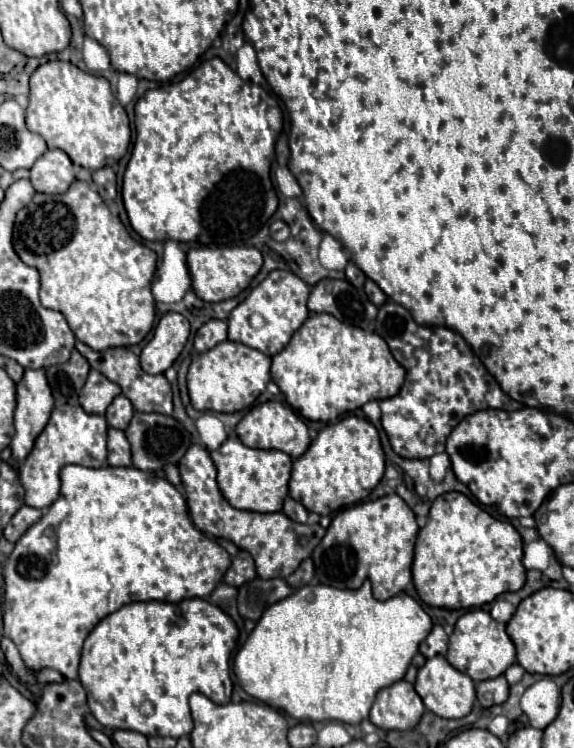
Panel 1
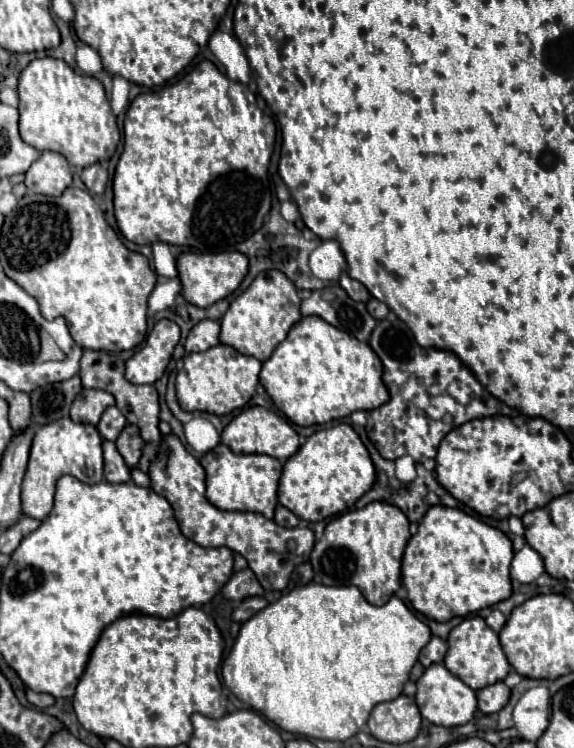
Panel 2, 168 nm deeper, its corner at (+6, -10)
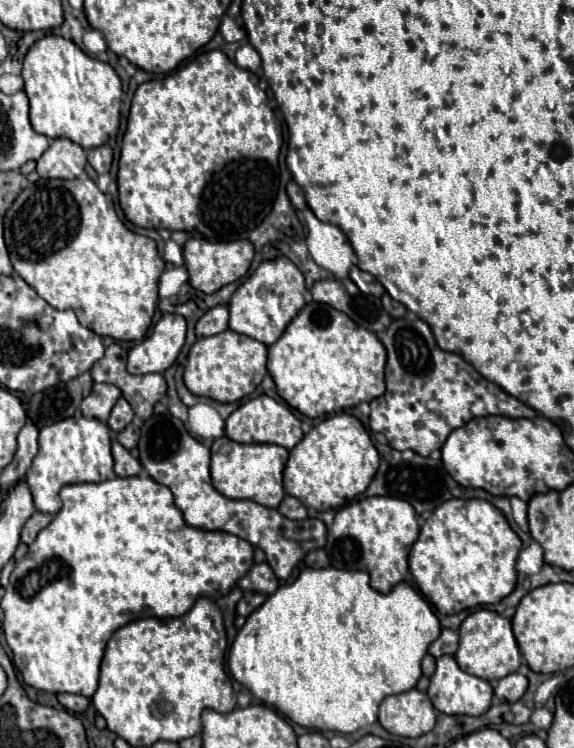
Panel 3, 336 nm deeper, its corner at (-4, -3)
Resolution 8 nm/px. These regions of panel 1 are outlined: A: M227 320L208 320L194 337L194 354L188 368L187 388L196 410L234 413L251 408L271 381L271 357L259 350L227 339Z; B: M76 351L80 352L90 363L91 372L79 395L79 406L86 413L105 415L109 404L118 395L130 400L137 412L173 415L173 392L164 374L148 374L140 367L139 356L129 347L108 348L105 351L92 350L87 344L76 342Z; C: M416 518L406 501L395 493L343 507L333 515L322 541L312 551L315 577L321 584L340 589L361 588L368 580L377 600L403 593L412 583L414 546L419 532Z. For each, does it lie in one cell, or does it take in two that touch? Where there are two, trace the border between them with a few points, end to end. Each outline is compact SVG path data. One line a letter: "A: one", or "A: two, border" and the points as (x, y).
A: two, border (227, 339), (220, 341), (205, 351), (196, 353)
B: two, border (91, 369), (99, 371), (112, 380), (120, 388), (121, 394)
C: one

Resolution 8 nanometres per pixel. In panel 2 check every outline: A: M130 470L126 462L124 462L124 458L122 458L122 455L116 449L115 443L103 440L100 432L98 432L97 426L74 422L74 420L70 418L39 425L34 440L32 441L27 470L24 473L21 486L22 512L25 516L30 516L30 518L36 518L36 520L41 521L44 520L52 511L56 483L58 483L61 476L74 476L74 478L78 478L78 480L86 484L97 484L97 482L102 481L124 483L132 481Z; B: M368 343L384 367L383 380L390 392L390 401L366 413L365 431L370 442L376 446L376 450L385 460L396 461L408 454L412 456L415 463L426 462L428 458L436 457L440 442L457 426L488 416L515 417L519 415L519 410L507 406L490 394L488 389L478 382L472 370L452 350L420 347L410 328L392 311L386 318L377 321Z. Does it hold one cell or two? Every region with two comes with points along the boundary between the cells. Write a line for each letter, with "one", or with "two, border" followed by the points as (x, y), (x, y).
A: two, border (103, 440), (101, 442), (102, 474), (105, 480)
B: one

